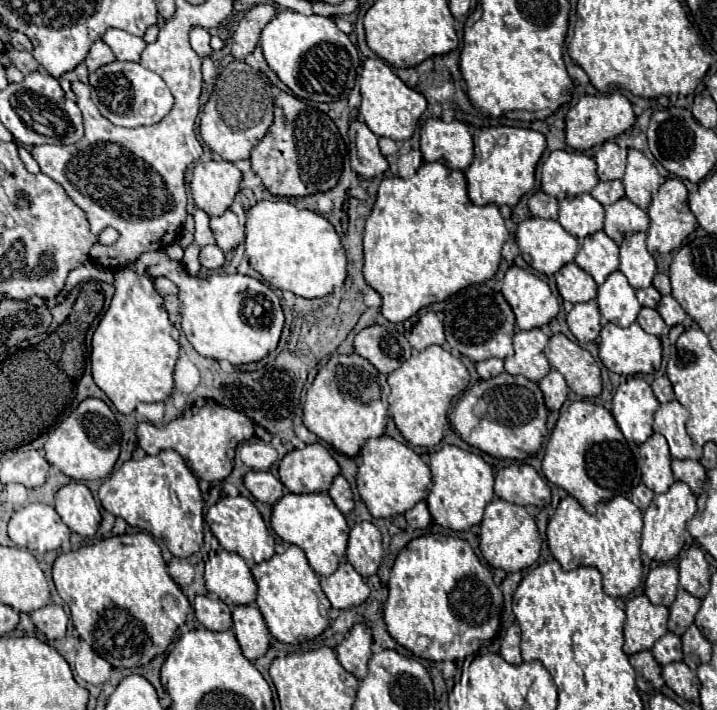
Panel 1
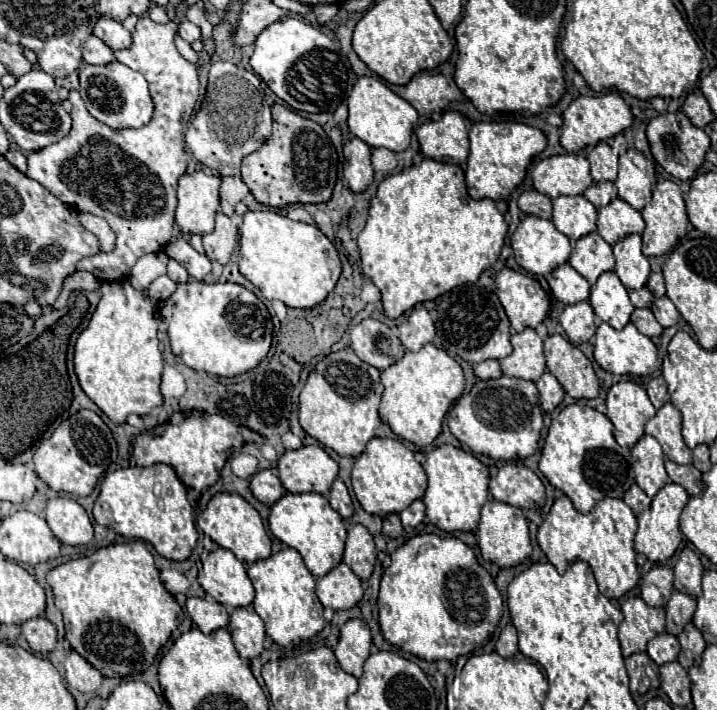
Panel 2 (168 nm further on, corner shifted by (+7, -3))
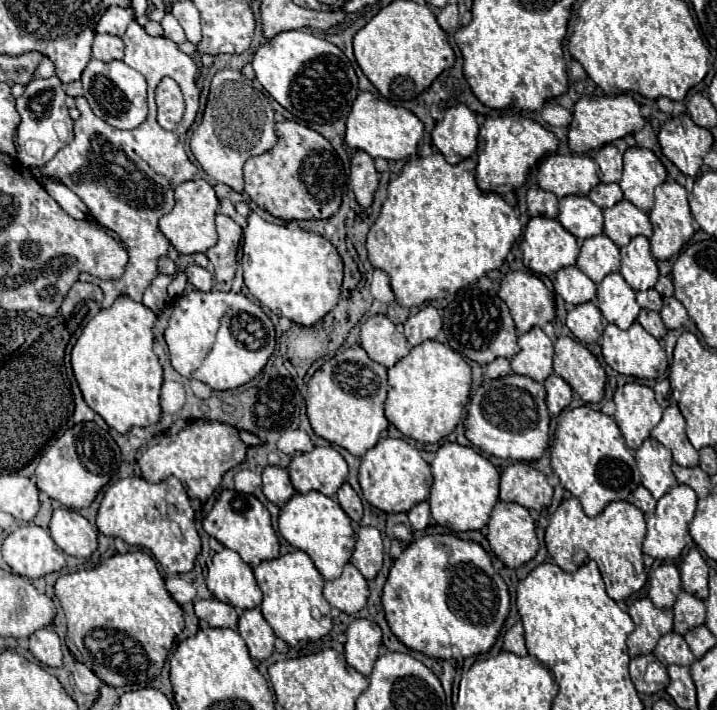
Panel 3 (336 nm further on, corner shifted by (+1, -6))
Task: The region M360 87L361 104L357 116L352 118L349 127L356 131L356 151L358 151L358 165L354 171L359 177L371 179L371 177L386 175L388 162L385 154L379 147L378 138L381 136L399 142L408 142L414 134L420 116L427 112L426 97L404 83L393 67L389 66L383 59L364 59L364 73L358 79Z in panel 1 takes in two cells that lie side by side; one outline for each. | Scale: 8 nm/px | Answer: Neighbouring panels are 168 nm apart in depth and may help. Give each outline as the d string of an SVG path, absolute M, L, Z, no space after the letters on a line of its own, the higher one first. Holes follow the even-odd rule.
M364 59L364 73L358 79L360 87L361 104L357 111L357 117L364 121L365 125L378 138L381 136L399 142L400 144L408 142L414 134L415 128L420 116L427 112L426 97L404 83L396 73L393 67L389 66L383 59Z
M359 117L352 118L349 123L356 131L356 151L358 151L358 165L354 167L354 171L359 177L371 179L371 177L386 175L384 171L388 169L388 162L385 154L379 147L379 141L376 134L364 124Z

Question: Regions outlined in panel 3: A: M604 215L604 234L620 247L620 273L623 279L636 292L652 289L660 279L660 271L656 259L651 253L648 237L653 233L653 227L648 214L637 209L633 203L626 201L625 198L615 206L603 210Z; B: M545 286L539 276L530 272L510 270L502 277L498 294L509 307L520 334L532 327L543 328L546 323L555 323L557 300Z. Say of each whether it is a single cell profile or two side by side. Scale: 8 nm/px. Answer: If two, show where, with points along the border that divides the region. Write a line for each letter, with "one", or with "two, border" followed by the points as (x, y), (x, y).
A: two, border (647, 238), (643, 235), (638, 235), (626, 245), (620, 247)
B: one

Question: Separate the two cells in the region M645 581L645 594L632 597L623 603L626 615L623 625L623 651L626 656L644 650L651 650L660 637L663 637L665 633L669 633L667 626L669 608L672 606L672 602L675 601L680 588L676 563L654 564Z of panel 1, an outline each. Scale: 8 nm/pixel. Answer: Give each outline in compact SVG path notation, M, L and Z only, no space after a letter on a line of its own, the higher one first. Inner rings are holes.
M676 563L654 564L645 581L648 600L653 605L670 608L680 588Z
M647 595L632 597L623 603L623 607L626 615L623 651L626 656L651 650L660 637L669 633L669 608L653 605Z

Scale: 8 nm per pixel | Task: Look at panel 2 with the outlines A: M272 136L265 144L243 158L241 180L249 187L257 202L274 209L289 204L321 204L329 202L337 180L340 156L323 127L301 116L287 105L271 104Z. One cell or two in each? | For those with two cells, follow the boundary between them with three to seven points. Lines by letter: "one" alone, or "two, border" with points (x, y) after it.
A: one

